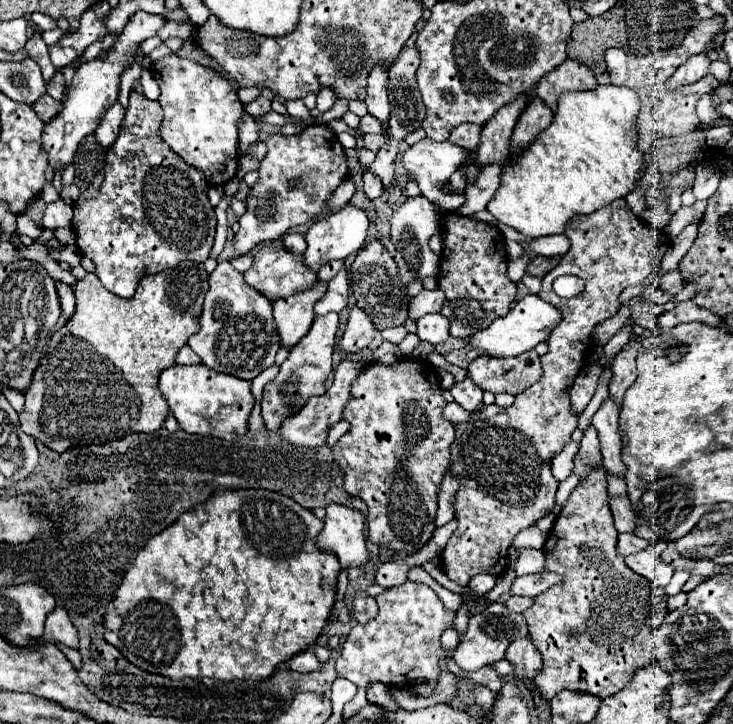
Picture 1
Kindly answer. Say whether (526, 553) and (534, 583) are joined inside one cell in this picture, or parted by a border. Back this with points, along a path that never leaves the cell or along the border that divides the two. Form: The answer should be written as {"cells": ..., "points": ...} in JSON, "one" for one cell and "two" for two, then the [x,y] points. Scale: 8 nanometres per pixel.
{"cells":"two","points":[[518,577],[526,576],[529,574],[542,573],[542,571],[544,571]]}

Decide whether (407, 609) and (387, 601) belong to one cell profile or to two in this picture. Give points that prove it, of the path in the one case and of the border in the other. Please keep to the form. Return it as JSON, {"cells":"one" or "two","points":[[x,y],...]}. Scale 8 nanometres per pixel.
{"cells":"one","points":[[388,609]]}

